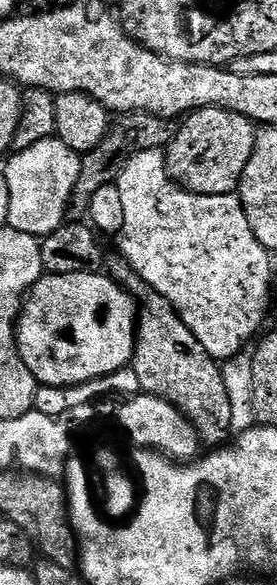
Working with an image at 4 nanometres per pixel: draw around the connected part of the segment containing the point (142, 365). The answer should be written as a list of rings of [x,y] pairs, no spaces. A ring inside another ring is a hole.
[[[121,255],[107,256],[104,269],[111,280],[136,302],[134,359],[132,368],[142,393],[167,401],[189,419],[198,440],[206,447],[222,447],[231,440],[230,403],[222,379],[222,365],[200,347],[200,341],[184,327],[180,315],[151,285],[144,284]]]

